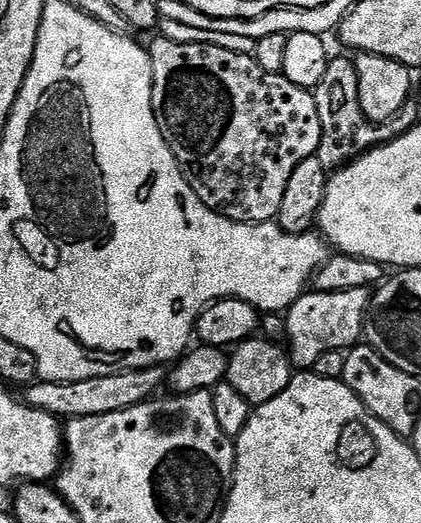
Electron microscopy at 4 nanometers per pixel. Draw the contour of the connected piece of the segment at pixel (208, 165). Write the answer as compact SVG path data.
M157 36L153 43L148 43L149 59L153 65L153 111L155 120L191 188L215 213L236 222L272 222L277 217L279 208L283 204L283 195L287 193L287 184L291 181L291 172L299 168L303 160L314 157L321 139L321 125L319 124L319 108L315 104L312 93L287 80L284 74L272 74L257 63L256 57L246 54L240 49L228 50L222 46L212 46L206 42L176 42L164 36Z

